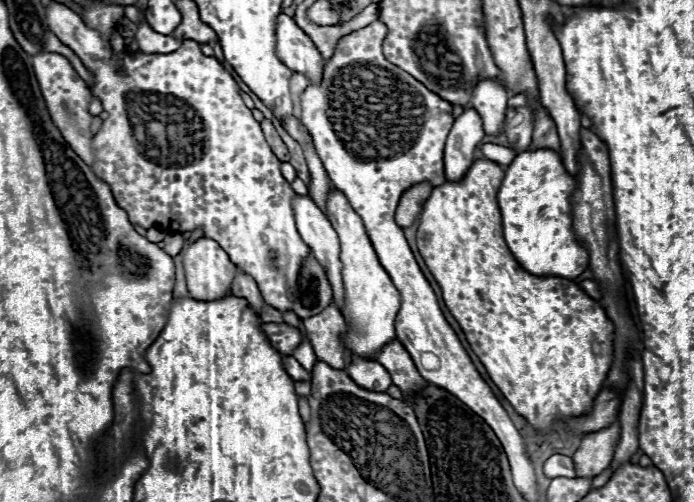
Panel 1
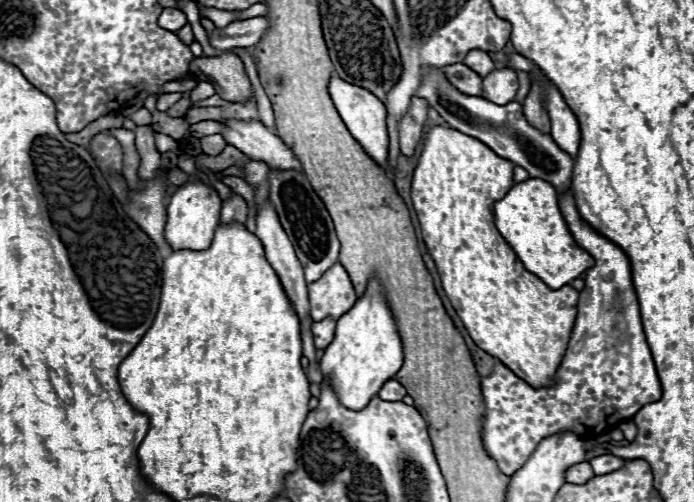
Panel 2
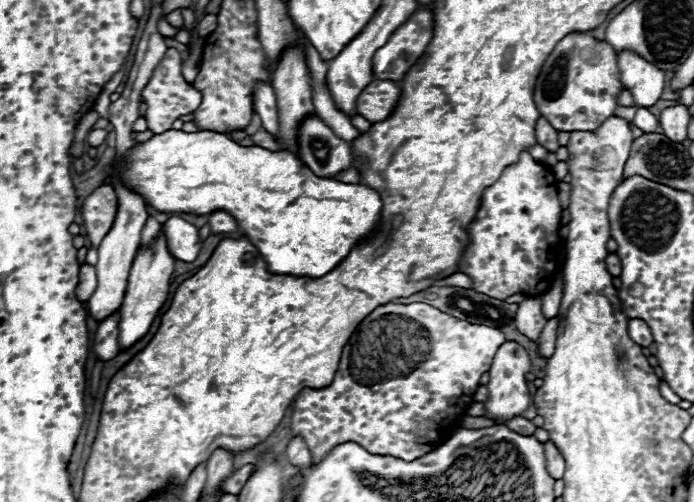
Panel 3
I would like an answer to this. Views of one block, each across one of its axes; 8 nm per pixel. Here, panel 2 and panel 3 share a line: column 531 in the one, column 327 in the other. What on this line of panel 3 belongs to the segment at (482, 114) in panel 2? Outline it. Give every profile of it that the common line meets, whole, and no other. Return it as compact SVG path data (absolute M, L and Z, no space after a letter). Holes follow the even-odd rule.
M310 114L298 130L298 156L316 176L334 176L352 166L346 140L338 138L316 114Z

